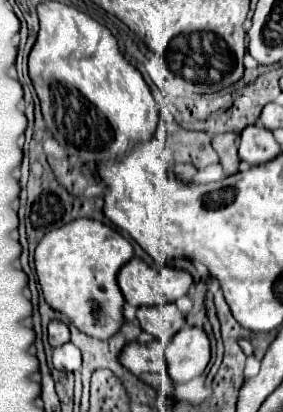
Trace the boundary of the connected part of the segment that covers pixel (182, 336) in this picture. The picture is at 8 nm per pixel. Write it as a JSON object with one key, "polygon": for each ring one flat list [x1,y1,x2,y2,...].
{"polygon":[[182,327,170,345,166,345,170,377,186,383,200,375,210,361,210,337,202,327]]}

